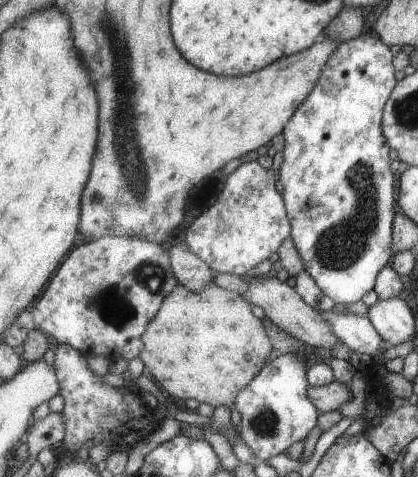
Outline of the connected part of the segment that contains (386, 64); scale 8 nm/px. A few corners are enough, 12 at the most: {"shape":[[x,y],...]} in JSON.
{"shape":[[372,32],[340,43],[283,132],[291,238],[335,304],[392,258]]}

